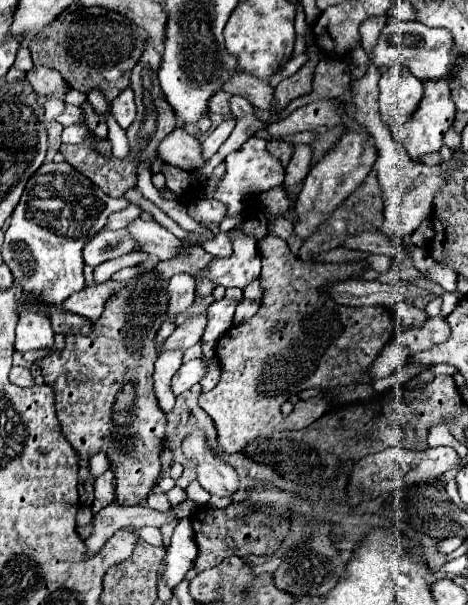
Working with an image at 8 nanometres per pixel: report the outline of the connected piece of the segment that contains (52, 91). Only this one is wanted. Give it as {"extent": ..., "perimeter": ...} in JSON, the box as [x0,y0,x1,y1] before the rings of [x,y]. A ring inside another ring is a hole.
{"extent":[27,66,69,120],"perimeter":[[[33,66],[27,72],[27,80],[31,82],[33,90],[37,94],[45,94],[49,96],[49,100],[45,102],[45,118],[47,120],[55,120],[57,114],[63,112],[65,102],[63,102],[63,94],[69,90],[61,78],[61,74],[53,68],[45,68],[45,66]]]}

